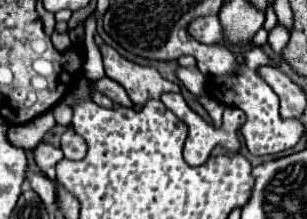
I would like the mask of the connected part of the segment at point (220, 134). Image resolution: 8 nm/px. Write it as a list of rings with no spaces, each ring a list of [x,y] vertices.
[[[164,94],[160,100],[162,100],[162,104],[164,104],[166,108],[170,108],[170,110],[188,126],[188,138],[186,138],[186,144],[184,144],[184,160],[186,160],[190,166],[200,166],[200,164],[204,164],[216,144],[218,144],[218,146],[224,146],[226,150],[230,150],[230,152],[234,152],[234,154],[240,152],[240,142],[238,142],[236,130],[238,130],[238,128],[244,124],[244,120],[246,120],[246,114],[244,114],[240,108],[226,106],[222,128],[214,128],[212,124],[204,122],[194,110],[188,108],[188,104],[186,104],[184,98],[182,98],[182,94]]]

